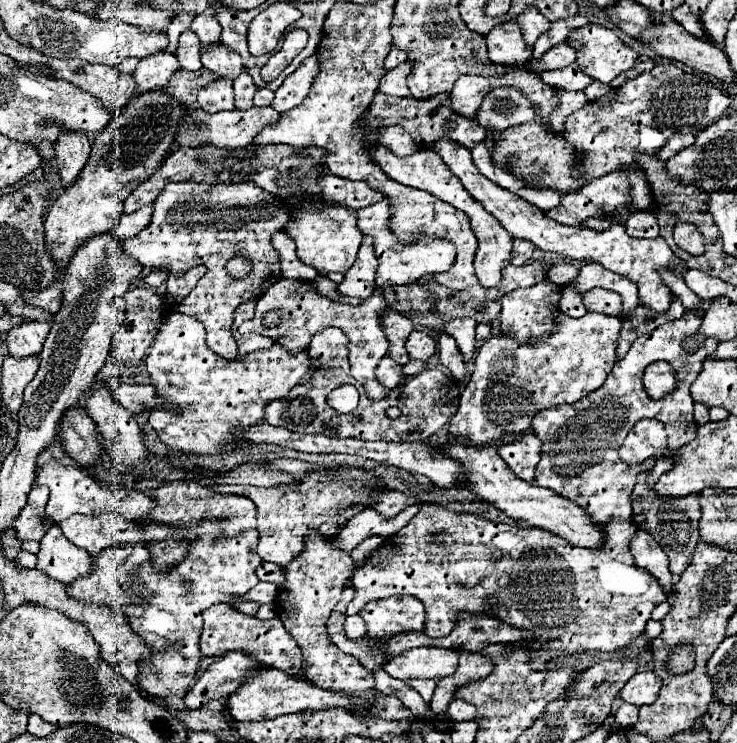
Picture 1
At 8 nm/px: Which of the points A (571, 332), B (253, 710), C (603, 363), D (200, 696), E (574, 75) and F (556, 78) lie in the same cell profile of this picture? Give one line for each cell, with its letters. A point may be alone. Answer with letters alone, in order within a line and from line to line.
A C
B
D
E F

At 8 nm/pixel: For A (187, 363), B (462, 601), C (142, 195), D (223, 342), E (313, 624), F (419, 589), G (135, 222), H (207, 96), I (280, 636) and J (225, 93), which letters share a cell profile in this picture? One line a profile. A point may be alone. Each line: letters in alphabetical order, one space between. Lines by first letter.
A
B F
C
D
E
G
H J
I

